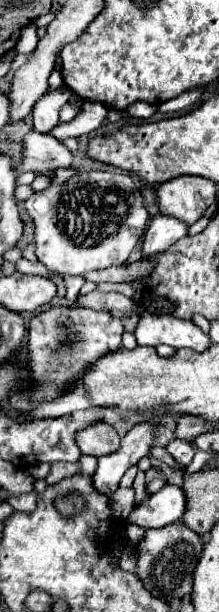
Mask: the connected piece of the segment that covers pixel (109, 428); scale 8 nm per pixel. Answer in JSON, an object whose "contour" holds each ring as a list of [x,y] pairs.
{"contour":[[[97,421],[93,425],[87,425],[81,429],[75,437],[79,449],[83,455],[91,457],[101,457],[107,453],[113,453],[119,449],[119,435],[115,433],[113,425],[105,421]]]}

